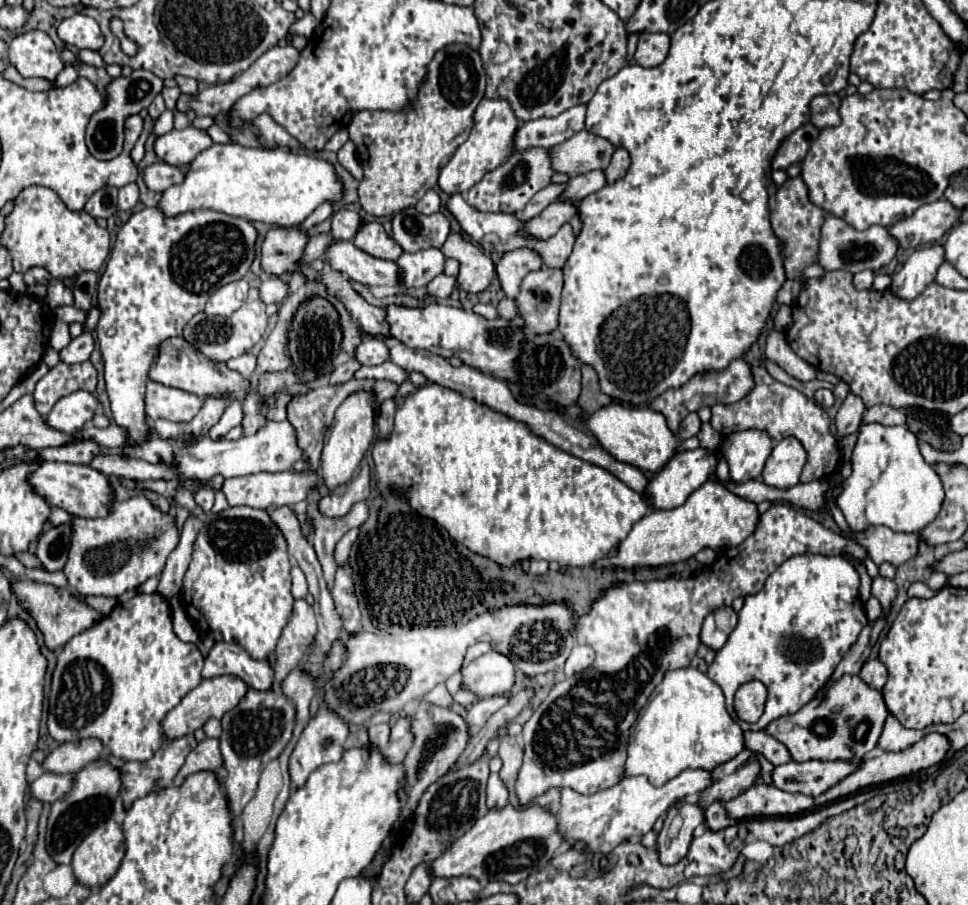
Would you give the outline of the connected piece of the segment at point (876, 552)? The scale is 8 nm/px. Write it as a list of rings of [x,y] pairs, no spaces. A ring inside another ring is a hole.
[[[869,526],[869,530],[847,530],[841,536],[855,540],[861,544],[871,560],[879,566],[883,562],[891,562],[893,566],[901,566],[917,554],[919,538],[917,534],[899,534],[885,526]]]

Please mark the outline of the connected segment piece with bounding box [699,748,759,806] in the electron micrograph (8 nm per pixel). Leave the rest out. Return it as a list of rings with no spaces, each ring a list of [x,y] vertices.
[[[743,750],[733,760],[717,766],[713,770],[713,786],[709,786],[701,798],[701,806],[709,806],[711,802],[729,802],[743,790],[747,790],[759,774],[759,762],[751,750]]]

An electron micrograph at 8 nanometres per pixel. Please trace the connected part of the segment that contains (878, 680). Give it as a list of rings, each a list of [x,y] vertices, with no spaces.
[[[879,658],[867,660],[865,666],[861,668],[859,676],[861,676],[871,688],[875,688],[875,690],[881,690],[881,688],[885,686],[885,682],[887,682],[887,670],[885,670],[885,664],[883,664]]]

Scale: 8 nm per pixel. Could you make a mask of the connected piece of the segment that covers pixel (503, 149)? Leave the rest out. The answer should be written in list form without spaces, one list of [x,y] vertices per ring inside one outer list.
[[[483,98],[475,112],[475,126],[469,138],[455,150],[451,160],[443,166],[439,174],[439,188],[447,194],[465,194],[471,186],[475,186],[489,170],[495,170],[513,154],[513,134],[519,126],[511,106],[507,100],[489,100]]]

